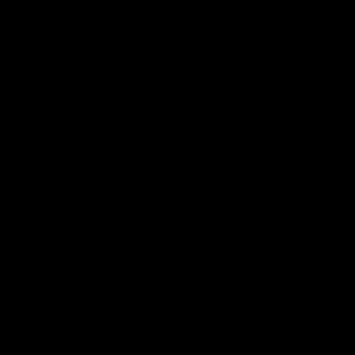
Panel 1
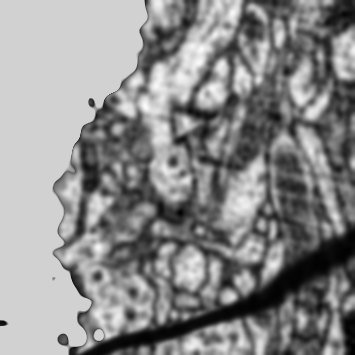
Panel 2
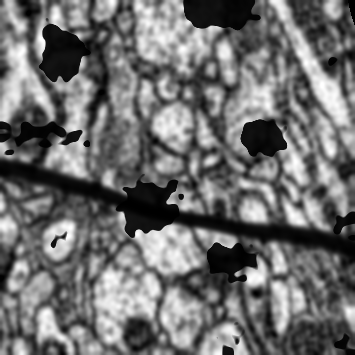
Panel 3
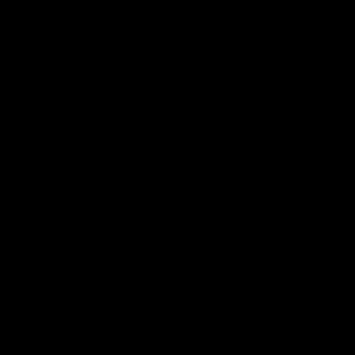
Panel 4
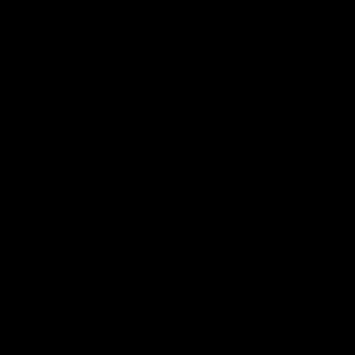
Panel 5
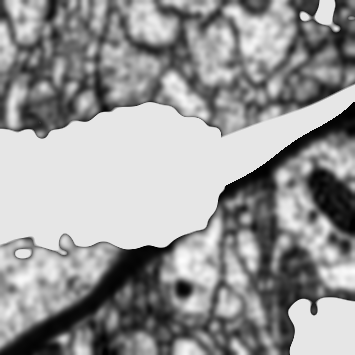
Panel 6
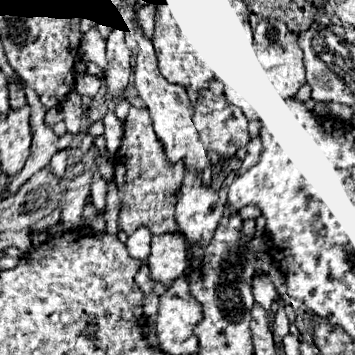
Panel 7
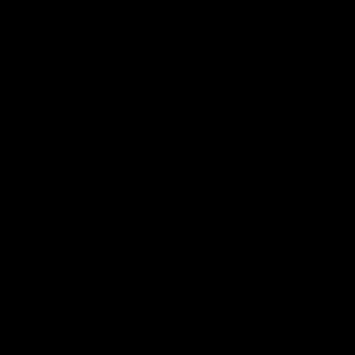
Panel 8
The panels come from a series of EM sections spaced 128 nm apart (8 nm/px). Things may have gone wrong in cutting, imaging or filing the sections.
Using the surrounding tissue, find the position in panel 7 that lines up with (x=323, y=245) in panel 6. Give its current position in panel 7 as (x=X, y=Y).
(x=333, y=294)

